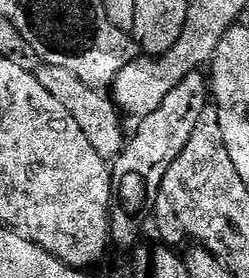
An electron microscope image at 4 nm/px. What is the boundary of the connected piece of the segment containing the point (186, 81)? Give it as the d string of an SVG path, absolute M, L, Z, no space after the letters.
M201 72L183 76L183 80L176 84L163 100L159 108L150 115L142 117L136 124L137 131L128 135L123 149L117 155L111 166L113 176L113 191L119 193L128 177L138 177L143 182L148 195L155 196L161 184L161 177L167 168L179 156L179 152L187 146L191 132L195 132L195 124L199 124L199 116L204 112L211 98L211 86Z

